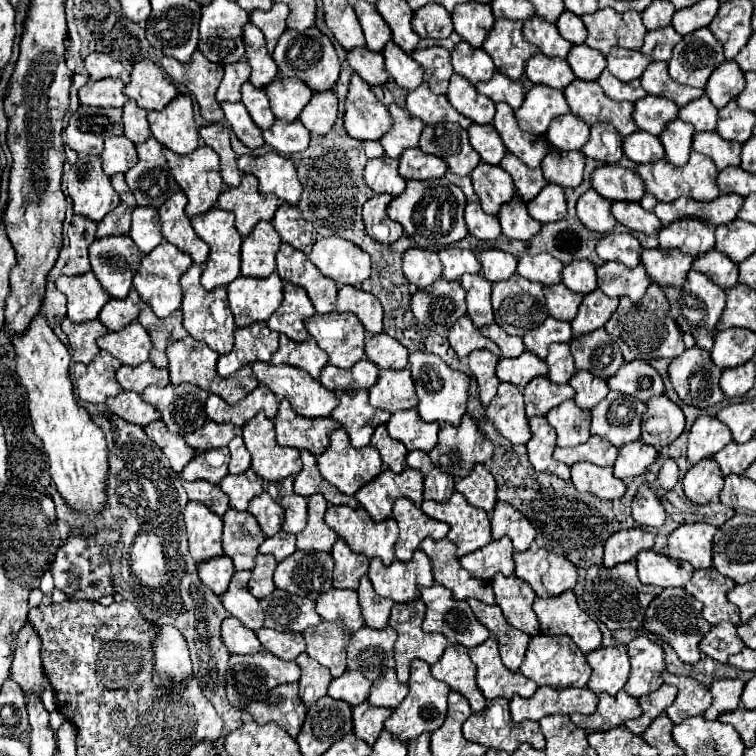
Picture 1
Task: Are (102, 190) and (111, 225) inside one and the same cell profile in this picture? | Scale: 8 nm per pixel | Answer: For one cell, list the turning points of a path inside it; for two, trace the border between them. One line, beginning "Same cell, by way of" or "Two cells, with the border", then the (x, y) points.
Two cells, with the border (98, 223), (103, 221), (106, 214), (116, 209), (116, 206), (121, 202), (120, 195), (112, 186), (111, 177)

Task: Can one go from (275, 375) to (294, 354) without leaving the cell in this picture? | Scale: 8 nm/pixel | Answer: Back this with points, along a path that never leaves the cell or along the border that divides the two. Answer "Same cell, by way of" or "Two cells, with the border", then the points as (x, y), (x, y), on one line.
Two cells, with the border (270, 363), (273, 365), (294, 366), (294, 368), (305, 370), (305, 373), (308, 373), (310, 376), (312, 376), (312, 378), (319, 379)

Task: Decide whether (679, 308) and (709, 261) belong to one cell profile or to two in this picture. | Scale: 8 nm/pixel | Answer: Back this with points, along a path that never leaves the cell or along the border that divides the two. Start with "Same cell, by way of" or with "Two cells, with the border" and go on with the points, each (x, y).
Two cells, with the border (692, 269), (696, 270), (696, 272), (701, 272), (702, 274), (705, 274), (712, 282), (715, 282), (718, 286), (720, 286), (720, 288), (724, 289)

